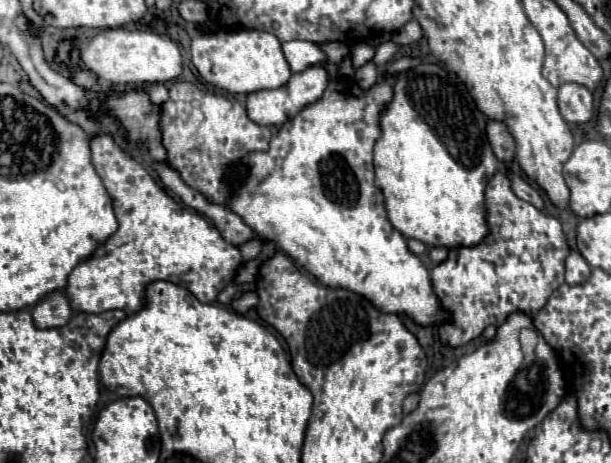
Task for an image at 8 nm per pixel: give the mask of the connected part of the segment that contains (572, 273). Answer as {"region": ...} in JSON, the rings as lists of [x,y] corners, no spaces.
{"region":[[[571,251],[569,257],[565,259],[565,281],[569,285],[577,285],[577,283],[585,283],[585,279],[589,279],[589,275],[591,275],[591,267],[581,257],[581,253]]]}

